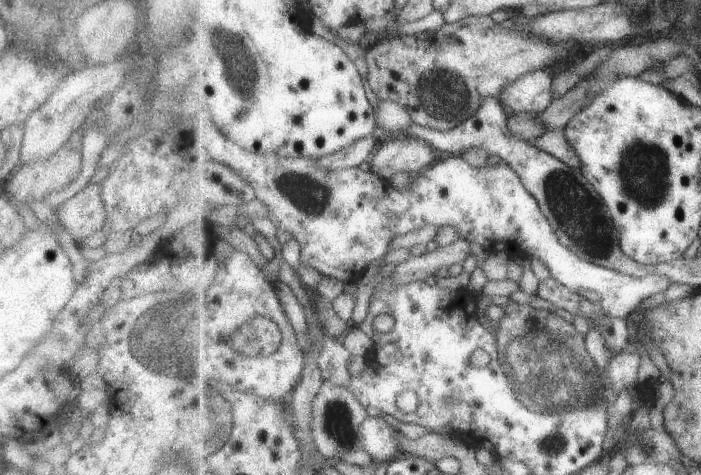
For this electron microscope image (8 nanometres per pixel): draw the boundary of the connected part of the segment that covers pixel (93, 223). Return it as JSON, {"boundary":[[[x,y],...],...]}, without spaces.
{"boundary":[[[86,186],[76,196],[60,204],[56,212],[56,216],[76,240],[90,236],[92,232],[100,230],[106,220],[106,208],[100,198],[100,186]]]}

